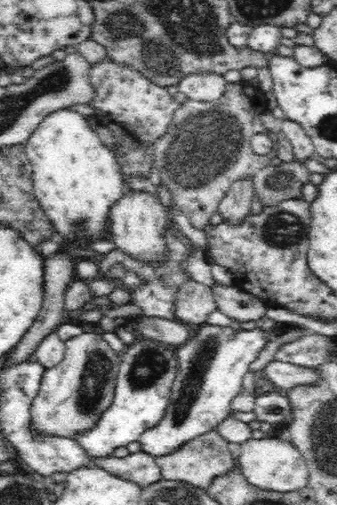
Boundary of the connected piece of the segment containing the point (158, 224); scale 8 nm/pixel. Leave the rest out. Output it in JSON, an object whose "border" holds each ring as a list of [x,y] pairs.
{"border":[[[129,193],[123,194],[123,198],[117,201],[117,206],[112,212],[112,225],[110,228],[113,234],[113,241],[118,250],[125,254],[131,261],[138,262],[138,265],[145,265],[145,268],[159,269],[169,264],[169,254],[172,248],[169,247],[167,238],[167,224],[169,223],[168,212],[151,193]]]}

